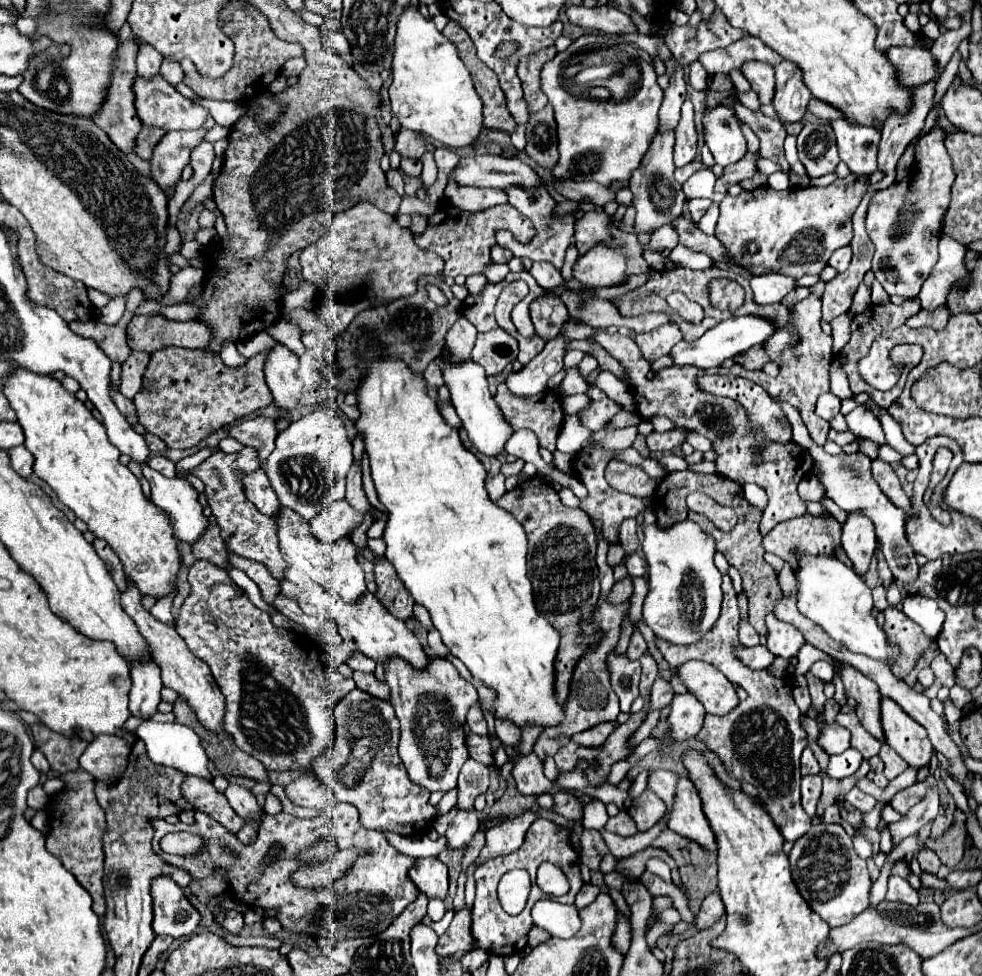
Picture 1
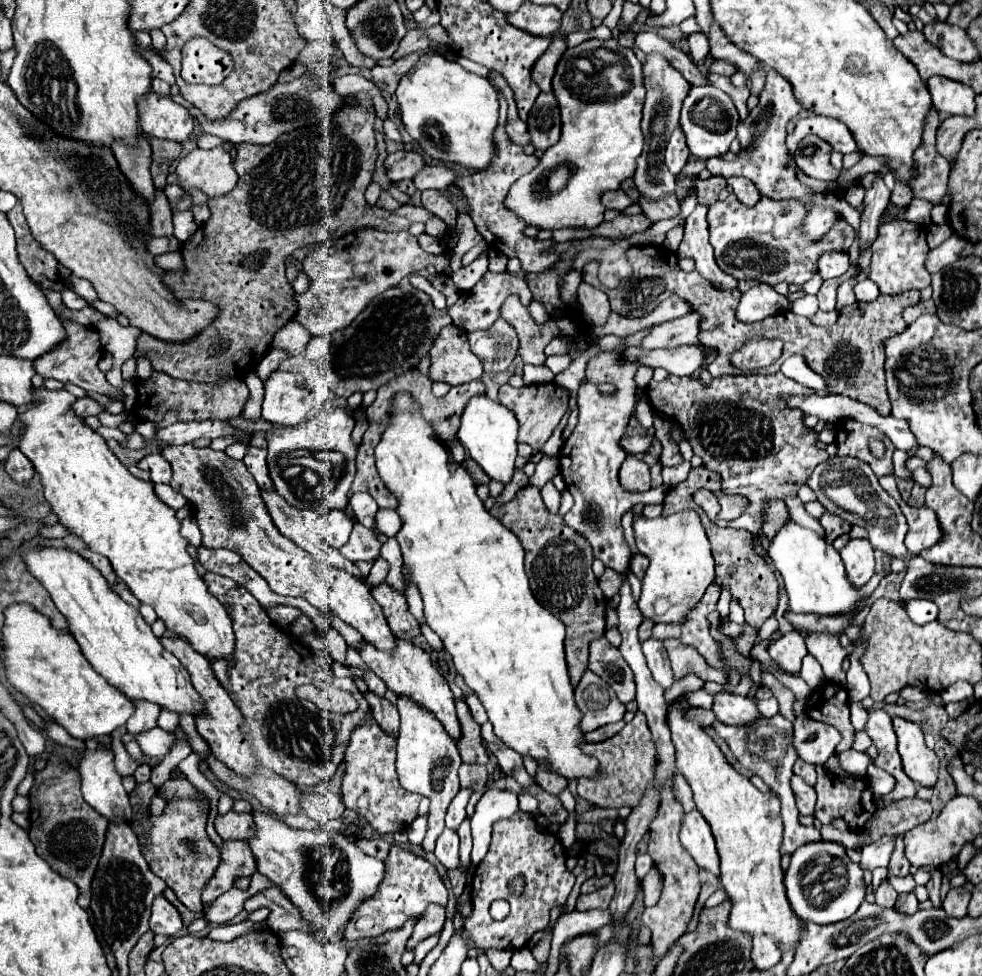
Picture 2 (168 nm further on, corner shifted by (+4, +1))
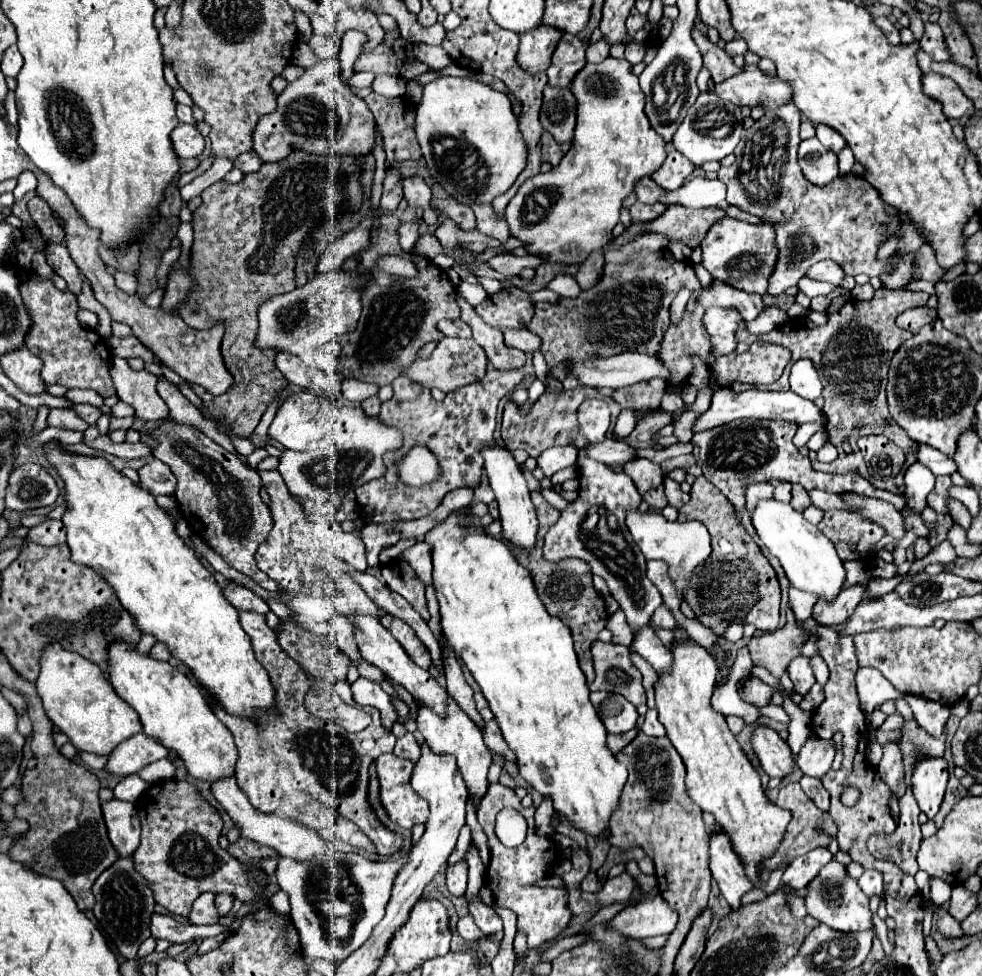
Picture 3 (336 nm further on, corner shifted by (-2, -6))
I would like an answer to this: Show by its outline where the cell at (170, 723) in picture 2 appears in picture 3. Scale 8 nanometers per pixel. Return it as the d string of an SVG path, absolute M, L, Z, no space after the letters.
M130 775L130 777L124 777L116 787L114 787L114 797L120 799L120 801L130 801L130 803L136 803L138 797L142 793L146 793L150 785L146 781L140 781L136 775Z

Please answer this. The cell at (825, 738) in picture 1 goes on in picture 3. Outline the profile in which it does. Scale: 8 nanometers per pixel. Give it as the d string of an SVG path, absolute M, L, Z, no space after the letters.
M808 739L802 747L802 751L796 757L798 767L802 769L804 775L808 777L816 777L822 779L834 761L834 743L826 741L826 739Z

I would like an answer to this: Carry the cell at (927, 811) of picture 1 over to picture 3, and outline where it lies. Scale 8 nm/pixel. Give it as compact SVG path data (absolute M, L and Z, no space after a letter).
M864 871L864 875L858 879L860 889L868 897L880 897L882 895L882 875L878 871Z

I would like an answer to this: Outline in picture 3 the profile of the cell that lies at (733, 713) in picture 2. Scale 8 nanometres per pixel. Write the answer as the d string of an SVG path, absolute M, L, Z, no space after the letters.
M758 727L752 735L752 747L760 759L762 769L772 777L788 777L794 771L794 757L788 743L772 729Z

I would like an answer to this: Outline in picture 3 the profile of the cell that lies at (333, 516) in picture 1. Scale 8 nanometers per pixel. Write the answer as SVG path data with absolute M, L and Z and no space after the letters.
M336 521L332 523L332 531L334 531L334 555L346 561L354 571L364 573L368 569L368 561L362 539L356 533L344 533L340 529L340 523Z

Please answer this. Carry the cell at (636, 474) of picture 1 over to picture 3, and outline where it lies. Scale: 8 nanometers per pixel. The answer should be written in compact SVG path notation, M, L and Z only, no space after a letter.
M632 459L624 465L624 469L632 477L632 481L636 483L636 487L642 495L646 491L658 487L664 481L664 473L662 473L660 465L648 461L648 459Z

